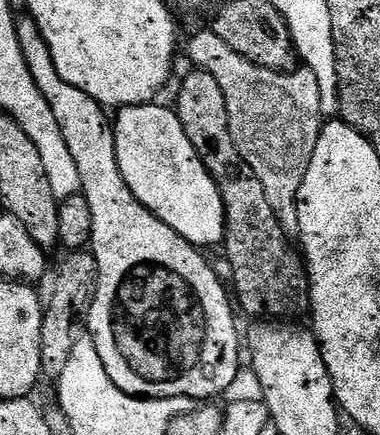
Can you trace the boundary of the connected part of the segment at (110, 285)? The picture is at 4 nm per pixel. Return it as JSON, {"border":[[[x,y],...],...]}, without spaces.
{"border":[[[21,16],[17,20],[16,30],[18,31],[18,43],[22,47],[22,55],[26,59],[26,67],[30,67],[30,75],[34,75],[34,83],[38,83],[38,91],[42,91],[46,103],[50,103],[50,111],[54,111],[54,119],[58,119],[58,127],[62,127],[62,139],[66,139],[66,147],[70,147],[70,156],[78,167],[80,192],[84,194],[86,203],[90,203],[90,212],[94,218],[90,252],[98,263],[98,287],[94,295],[94,303],[88,312],[86,333],[92,338],[94,347],[98,351],[98,359],[102,359],[102,367],[106,367],[106,375],[110,375],[112,382],[123,393],[131,393],[132,396],[139,398],[192,397],[193,400],[200,403],[205,399],[216,399],[219,393],[227,394],[230,383],[234,383],[234,379],[242,367],[242,361],[240,361],[242,333],[236,330],[236,317],[232,314],[234,301],[229,290],[228,293],[224,290],[219,275],[208,266],[207,259],[200,254],[203,252],[197,246],[182,239],[182,235],[178,235],[173,229],[166,227],[166,223],[162,223],[162,219],[158,219],[145,205],[138,203],[138,199],[130,191],[126,179],[122,179],[122,171],[116,158],[116,130],[110,117],[104,114],[107,113],[105,106],[99,105],[90,95],[86,95],[86,91],[78,91],[78,87],[74,87],[74,83],[66,83],[66,79],[62,79],[62,75],[58,75],[58,67],[54,67],[54,55],[50,55],[50,47],[46,43],[46,39],[42,39],[42,31],[38,31],[32,16]]]}

